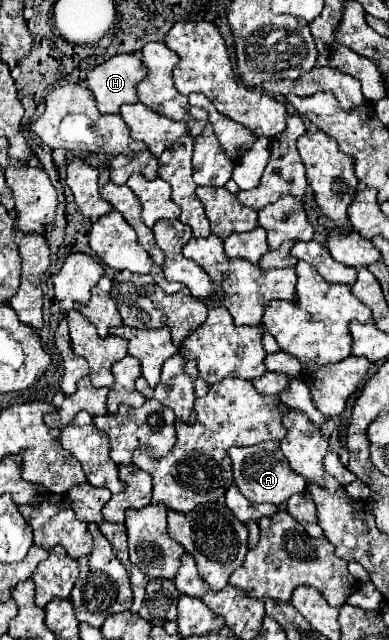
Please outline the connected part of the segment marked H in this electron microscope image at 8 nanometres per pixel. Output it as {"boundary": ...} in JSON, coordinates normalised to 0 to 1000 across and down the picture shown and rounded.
{"boundary":[[[298,84],[226,113],[226,138],[242,144],[257,178],[298,178],[314,163],[355,159],[350,128],[370,122],[370,103],[350,84]]]}

